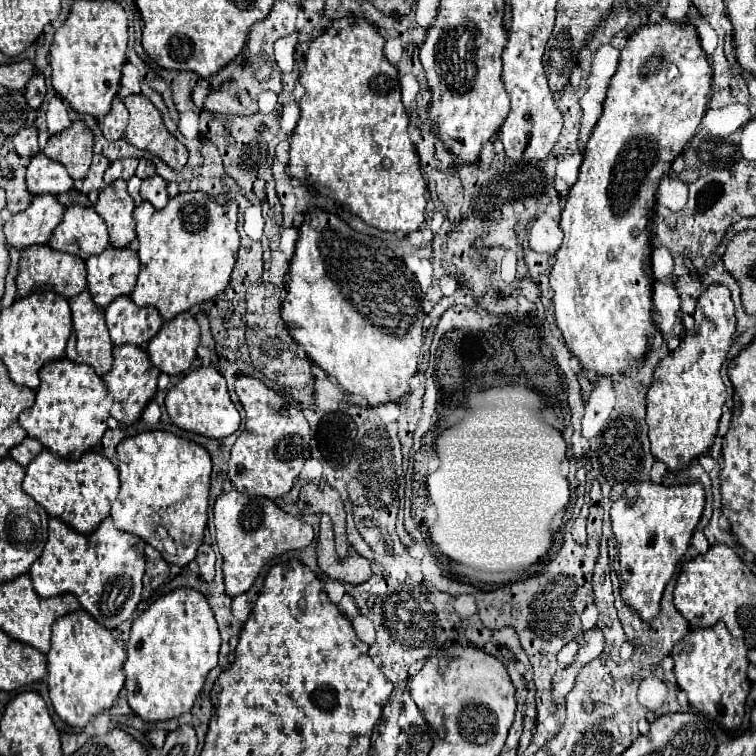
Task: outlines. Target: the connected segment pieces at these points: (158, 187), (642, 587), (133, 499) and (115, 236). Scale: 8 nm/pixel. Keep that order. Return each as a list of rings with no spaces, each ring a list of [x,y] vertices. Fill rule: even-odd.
[[[160,175],[148,177],[142,181],[140,187],[140,197],[148,203],[152,203],[156,209],[162,209],[168,203],[168,193],[166,193],[166,181]]]
[[[636,481],[626,487],[624,495],[612,503],[610,519],[618,541],[622,597],[648,621],[660,609],[660,597],[672,579],[678,561],[690,547],[692,533],[704,509],[704,487],[700,481],[684,485],[664,485],[652,481]]]
[[[146,431],[128,437],[118,445],[118,471],[122,489],[118,499],[112,503],[110,515],[116,529],[128,531],[150,543],[170,565],[186,567],[196,557],[196,549],[202,545],[208,519],[208,493],[212,473],[208,451],[172,433]],[[158,525],[162,525],[176,543],[176,555],[168,555],[164,551],[160,535],[156,533]]]
[[[126,181],[110,183],[100,193],[94,209],[108,225],[110,245],[118,249],[128,247],[130,241],[136,237],[136,229],[134,229],[134,217],[132,217],[134,201],[126,191]]]

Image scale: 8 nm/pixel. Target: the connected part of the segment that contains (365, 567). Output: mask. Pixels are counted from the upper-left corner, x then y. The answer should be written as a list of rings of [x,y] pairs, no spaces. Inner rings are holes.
[[[322,515],[322,521],[320,521],[316,555],[318,555],[320,569],[336,581],[360,585],[372,577],[370,561],[366,557],[348,555],[346,559],[338,559],[338,555],[334,551],[334,533],[332,533],[332,523],[330,523],[328,515]]]

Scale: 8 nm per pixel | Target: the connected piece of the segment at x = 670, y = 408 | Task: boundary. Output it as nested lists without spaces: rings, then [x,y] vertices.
[[[722,283],[710,285],[698,297],[692,317],[694,329],[686,333],[680,339],[680,345],[658,363],[652,373],[652,385],[646,393],[646,423],[652,453],[672,471],[686,467],[696,455],[706,453],[718,431],[722,405],[726,401],[726,387],[722,383],[720,369],[736,331],[730,289]]]

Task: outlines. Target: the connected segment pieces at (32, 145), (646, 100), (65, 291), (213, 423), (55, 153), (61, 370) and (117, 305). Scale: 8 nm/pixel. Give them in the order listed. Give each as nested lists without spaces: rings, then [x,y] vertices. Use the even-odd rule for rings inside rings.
[[[26,127],[18,135],[14,135],[14,149],[20,157],[34,157],[40,151],[38,145],[38,129],[36,127]]]
[[[662,19],[660,23],[648,23],[648,25],[642,25],[638,27],[638,31],[628,39],[628,43],[624,45],[624,49],[620,51],[620,63],[618,63],[618,71],[616,75],[612,77],[610,81],[610,87],[608,87],[608,95],[606,95],[606,101],[604,101],[604,111],[588,139],[588,145],[586,145],[586,151],[582,153],[582,167],[580,167],[580,175],[578,175],[578,181],[576,185],[570,189],[570,195],[566,199],[566,207],[562,211],[562,219],[560,219],[560,227],[564,231],[564,241],[560,245],[560,249],[556,251],[554,259],[552,259],[552,273],[550,273],[550,287],[554,291],[554,309],[556,309],[556,321],[558,321],[558,327],[566,339],[566,347],[568,351],[580,361],[580,365],[586,369],[586,371],[596,371],[598,375],[622,375],[622,371],[632,365],[632,363],[640,363],[646,353],[648,353],[648,339],[650,335],[656,331],[656,325],[652,321],[652,269],[650,269],[650,253],[652,253],[652,245],[650,245],[650,219],[648,215],[652,215],[652,209],[654,209],[654,203],[656,203],[656,187],[658,187],[658,179],[664,177],[664,173],[670,171],[670,165],[672,165],[672,159],[676,155],[682,153],[682,147],[690,141],[690,137],[696,133],[696,127],[700,125],[702,121],[702,115],[708,107],[708,101],[710,101],[710,81],[712,81],[712,69],[710,69],[710,63],[708,63],[708,55],[702,51],[702,45],[700,45],[700,39],[698,39],[698,31],[692,23],[676,23],[676,21],[670,21],[670,19]],[[674,63],[678,67],[678,77],[674,81],[668,81],[666,75],[668,75],[668,65]]]
[[[32,245],[22,251],[16,285],[18,285],[20,297],[32,295],[34,287],[46,287],[46,289],[52,289],[54,293],[62,295],[64,299],[72,299],[74,295],[78,295],[80,291],[86,289],[86,267],[84,267],[84,261],[76,255],[54,251],[48,245]]]
[[[210,365],[210,367],[200,367],[186,377],[180,379],[178,385],[174,385],[168,395],[166,395],[166,411],[172,419],[174,425],[178,425],[184,431],[204,435],[210,439],[222,439],[238,431],[240,427],[240,413],[230,401],[228,389],[226,389],[226,379]]]
[[[74,121],[68,129],[52,135],[42,153],[62,163],[72,179],[84,179],[92,163],[94,135],[84,121]]]
[[[68,359],[50,361],[40,369],[40,387],[32,409],[18,417],[20,427],[28,437],[38,439],[46,449],[62,459],[80,459],[86,451],[94,449],[110,417],[112,397],[108,395],[102,379],[88,365],[78,365]]]
[[[128,295],[114,299],[106,309],[106,327],[114,345],[148,343],[162,327],[164,319],[156,307],[138,307]]]

